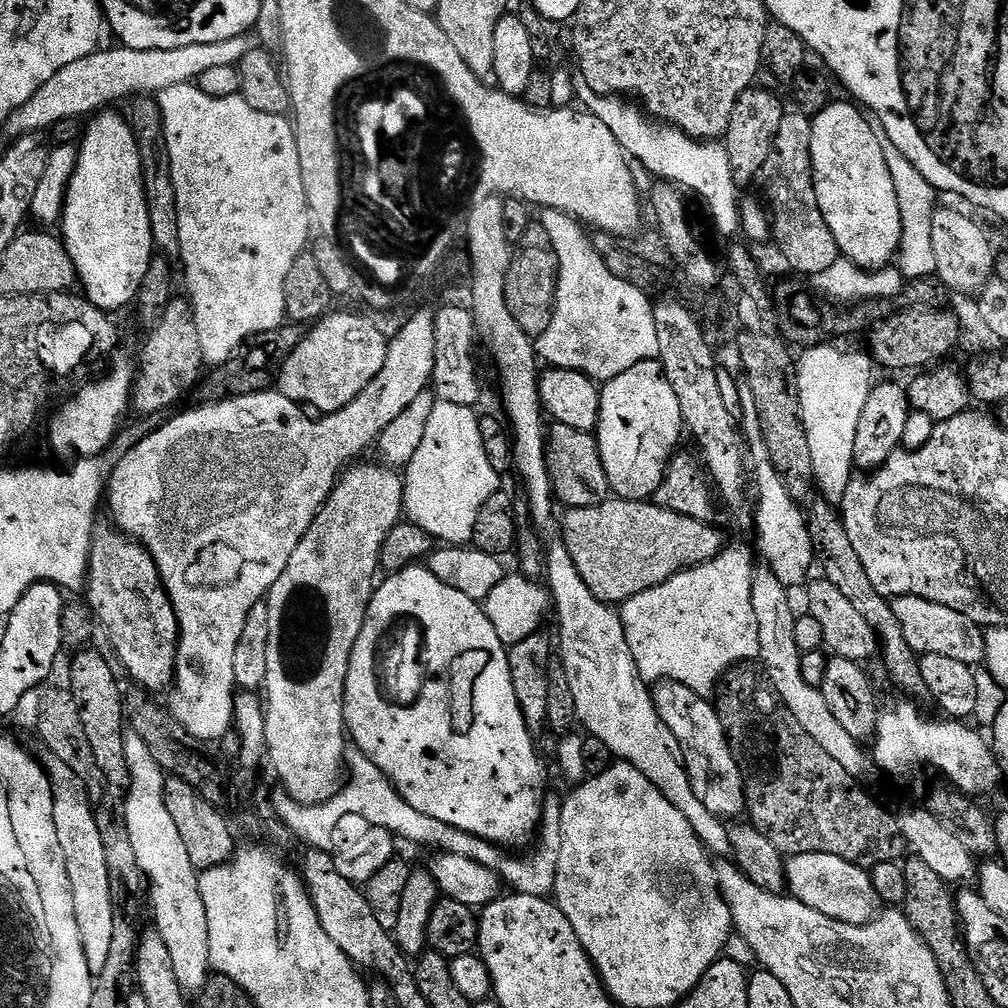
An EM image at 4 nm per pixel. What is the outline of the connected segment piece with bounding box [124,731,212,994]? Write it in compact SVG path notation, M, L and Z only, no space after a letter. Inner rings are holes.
M129 731L126 742L126 766L130 770L128 779L128 801L126 802L126 830L130 830L130 842L138 858L140 874L146 881L146 892L152 895L154 927L166 942L166 951L178 977L178 986L186 994L199 994L208 984L212 963L210 962L210 926L206 922L206 902L202 902L200 872L190 862L190 853L178 835L178 826L166 810L164 797L164 769L154 762L154 754L138 734Z

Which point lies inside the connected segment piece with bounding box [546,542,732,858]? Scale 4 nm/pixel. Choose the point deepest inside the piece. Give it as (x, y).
(611, 699)

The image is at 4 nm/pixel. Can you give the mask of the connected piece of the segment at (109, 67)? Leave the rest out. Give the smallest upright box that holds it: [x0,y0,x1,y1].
[6,34,254,137]

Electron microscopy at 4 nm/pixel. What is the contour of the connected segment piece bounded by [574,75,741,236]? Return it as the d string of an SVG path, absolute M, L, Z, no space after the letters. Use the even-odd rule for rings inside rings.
M579 75L575 77L574 82L576 96L585 104L581 105L591 115L606 122L610 134L614 134L621 148L635 163L637 160L646 171L653 172L661 181L701 196L709 214L712 215L713 222L716 223L717 230L722 235L732 236L740 232L741 197L738 195L730 170L730 154L727 153L723 143L701 142L671 126L661 126L627 99L619 96L599 96L594 90L590 90L586 78Z

